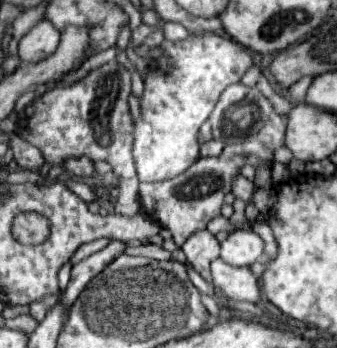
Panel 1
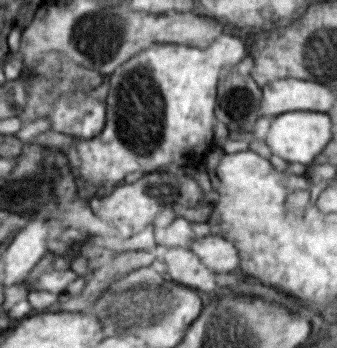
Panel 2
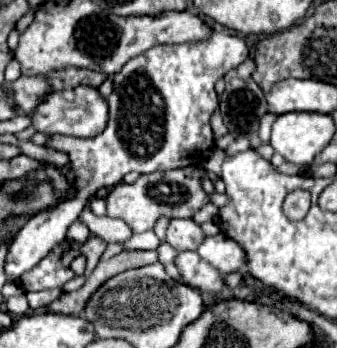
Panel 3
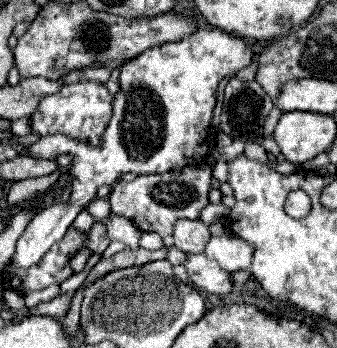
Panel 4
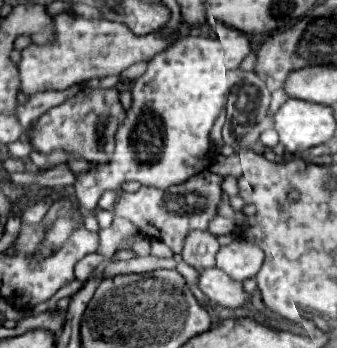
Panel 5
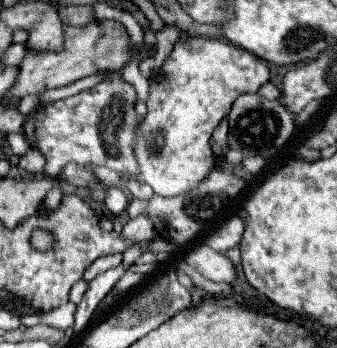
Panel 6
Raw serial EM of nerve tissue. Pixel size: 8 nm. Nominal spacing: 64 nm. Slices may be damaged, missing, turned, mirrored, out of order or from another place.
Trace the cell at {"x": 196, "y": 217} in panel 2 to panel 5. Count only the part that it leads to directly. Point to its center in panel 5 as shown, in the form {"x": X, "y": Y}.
{"x": 221, "y": 226}

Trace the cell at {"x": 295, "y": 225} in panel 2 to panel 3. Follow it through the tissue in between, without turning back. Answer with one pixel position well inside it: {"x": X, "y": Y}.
{"x": 311, "y": 260}

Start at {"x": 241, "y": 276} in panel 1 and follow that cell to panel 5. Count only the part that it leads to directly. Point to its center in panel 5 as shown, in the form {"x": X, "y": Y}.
{"x": 220, "y": 289}

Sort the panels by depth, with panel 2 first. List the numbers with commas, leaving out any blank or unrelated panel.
2, 3, 4, 5, 6, 1

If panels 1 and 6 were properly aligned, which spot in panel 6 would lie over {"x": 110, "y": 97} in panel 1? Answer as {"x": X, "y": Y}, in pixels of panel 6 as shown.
{"x": 121, "y": 108}

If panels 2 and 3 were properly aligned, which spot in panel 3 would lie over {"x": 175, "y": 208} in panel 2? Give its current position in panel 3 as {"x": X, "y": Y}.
{"x": 175, "y": 208}

